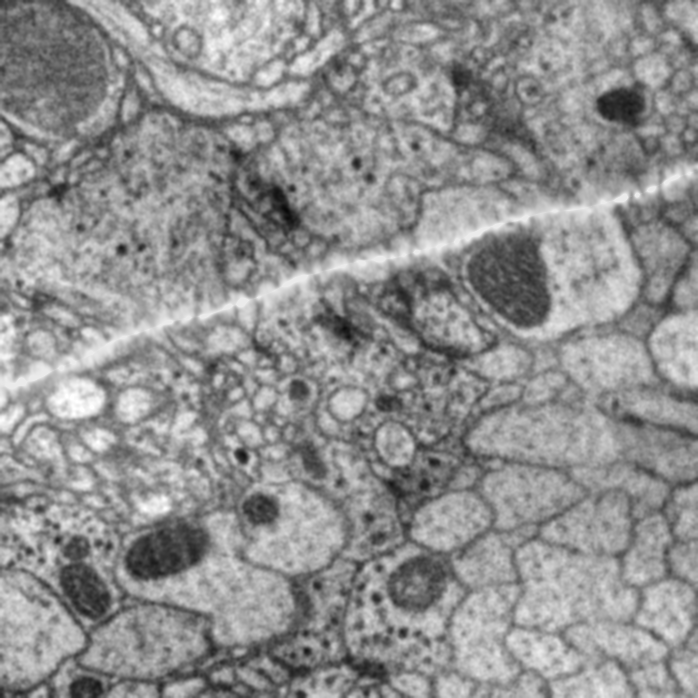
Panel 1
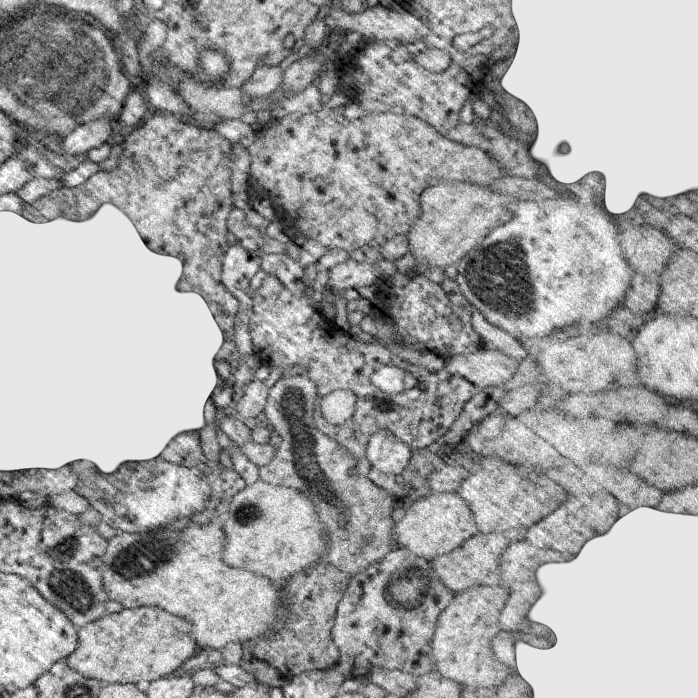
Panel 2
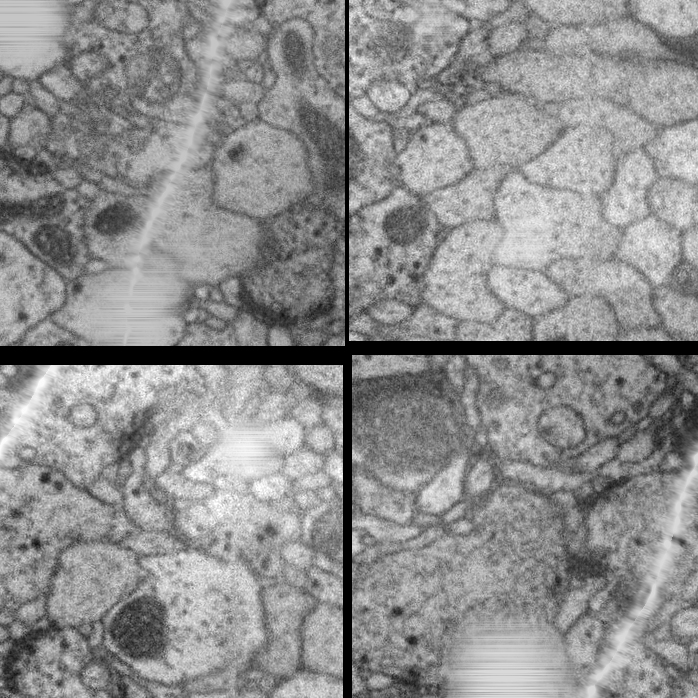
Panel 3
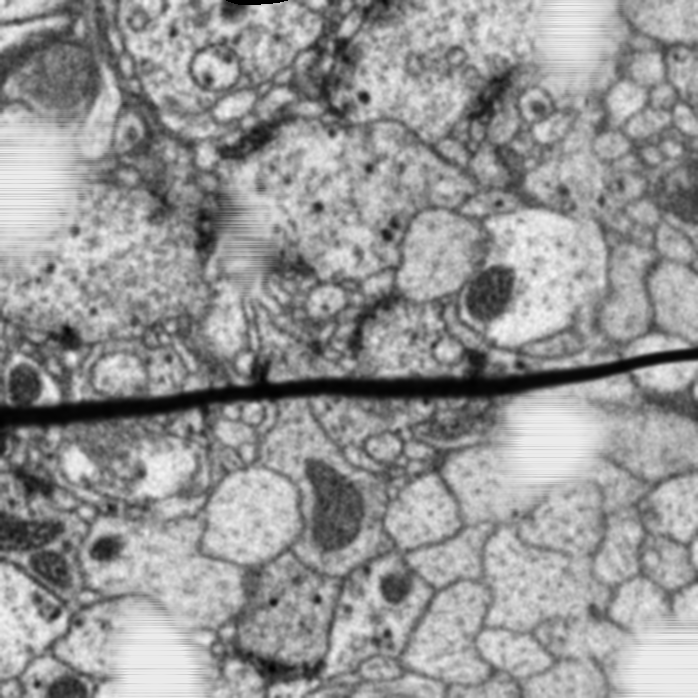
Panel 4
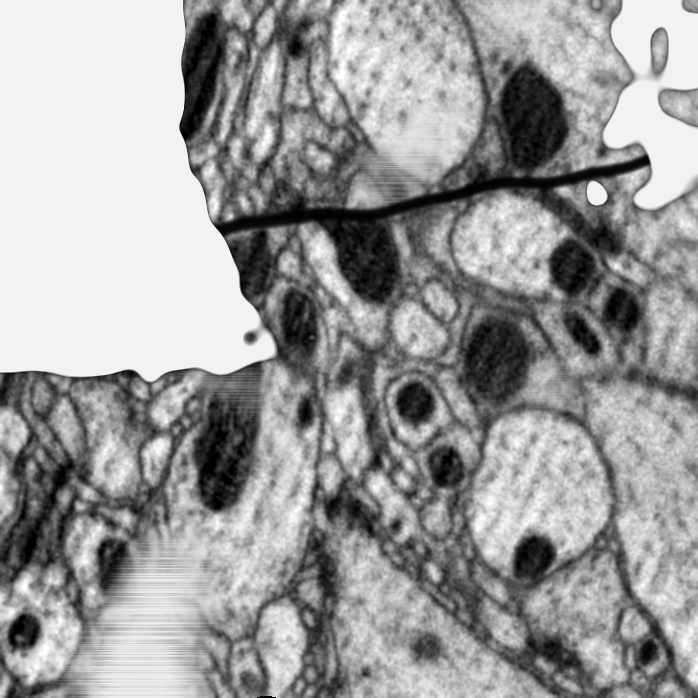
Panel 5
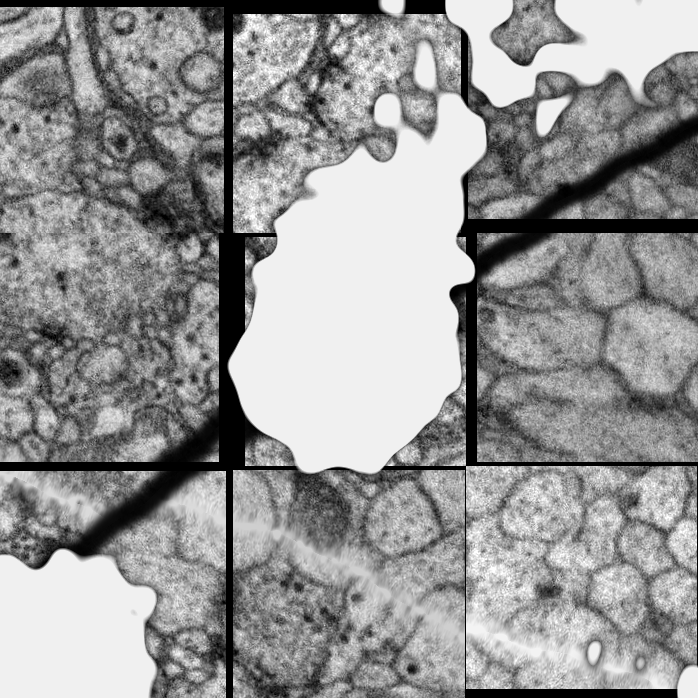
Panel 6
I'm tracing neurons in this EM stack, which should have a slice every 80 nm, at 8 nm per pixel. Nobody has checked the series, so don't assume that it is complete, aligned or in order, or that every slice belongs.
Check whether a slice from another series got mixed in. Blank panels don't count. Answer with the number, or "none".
5

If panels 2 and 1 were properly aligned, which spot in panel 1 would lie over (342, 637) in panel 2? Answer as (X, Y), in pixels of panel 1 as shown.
(348, 635)

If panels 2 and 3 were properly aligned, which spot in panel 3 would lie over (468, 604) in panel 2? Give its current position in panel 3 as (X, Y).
(471, 237)

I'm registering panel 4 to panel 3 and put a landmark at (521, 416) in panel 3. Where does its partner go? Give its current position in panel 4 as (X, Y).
(174, 57)

